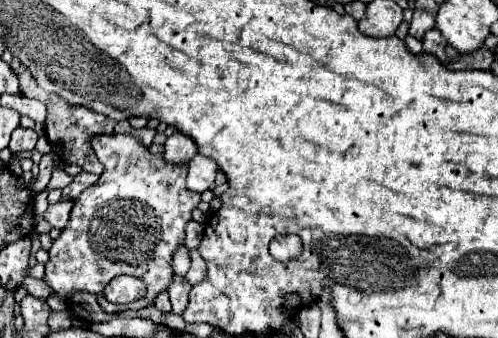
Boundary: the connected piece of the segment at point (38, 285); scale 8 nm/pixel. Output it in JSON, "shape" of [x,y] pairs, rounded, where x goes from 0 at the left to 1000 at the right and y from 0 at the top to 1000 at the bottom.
{"shape":[[[52,820],[48,837],[44,837],[44,849],[48,849],[64,879],[76,879],[76,885],[92,885],[92,879],[104,867],[104,855],[100,855],[88,831],[76,831],[76,825],[68,825],[68,820]]]}

